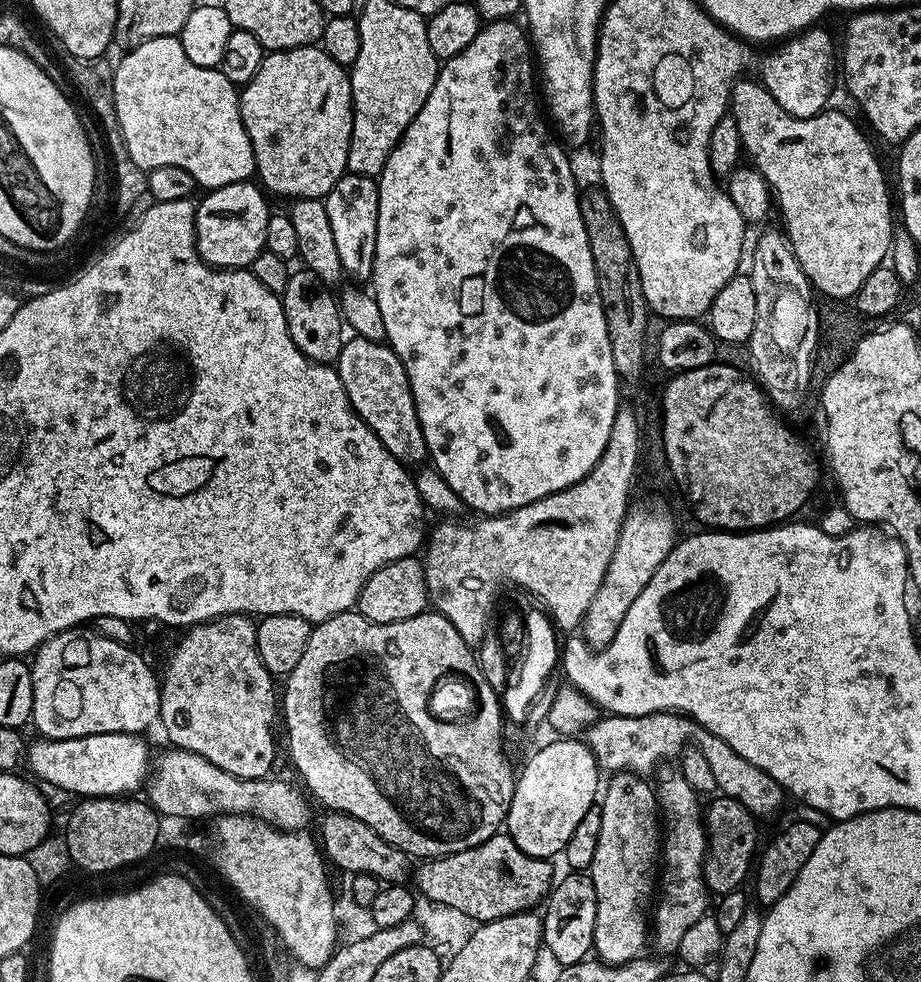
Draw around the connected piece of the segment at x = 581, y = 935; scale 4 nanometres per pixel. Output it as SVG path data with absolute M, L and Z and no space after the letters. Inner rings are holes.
M572 870L555 881L554 887L546 897L548 909L543 909L542 923L546 952L549 952L560 966L576 964L589 959L593 951L594 918L598 918L598 894L594 890L591 875L580 870Z

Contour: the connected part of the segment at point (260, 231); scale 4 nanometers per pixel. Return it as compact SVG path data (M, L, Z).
M245 182L214 188L203 195L196 204L196 249L199 256L217 270L247 269L254 258L265 251L266 222L270 215L264 201L265 193L255 183Z

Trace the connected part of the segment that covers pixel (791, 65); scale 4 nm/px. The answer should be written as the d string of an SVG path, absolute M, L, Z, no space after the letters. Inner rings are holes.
M813 26L798 32L794 36L789 36L787 40L777 43L764 56L760 68L764 71L762 83L764 89L768 91L774 98L774 102L778 102L778 106L782 106L782 110L786 110L792 116L798 118L810 118L817 116L818 113L825 111L829 107L828 99L832 96L832 75L838 72L838 48L832 45L832 36L826 29L820 28L824 26Z

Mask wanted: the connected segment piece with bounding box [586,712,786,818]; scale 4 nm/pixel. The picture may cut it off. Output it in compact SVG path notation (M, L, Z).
M655 712L645 716L605 715L597 718L586 730L586 743L597 764L605 773L634 772L637 776L651 777L651 772L663 760L679 757L686 746L699 746L714 770L714 782L723 795L732 797L753 817L772 816L786 801L784 788L766 770L758 770L754 762L746 762L722 738L710 734L695 720L675 712Z

